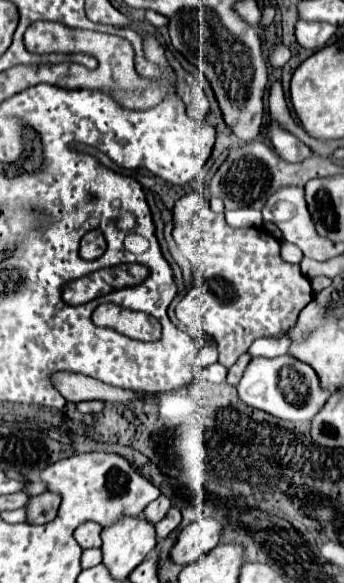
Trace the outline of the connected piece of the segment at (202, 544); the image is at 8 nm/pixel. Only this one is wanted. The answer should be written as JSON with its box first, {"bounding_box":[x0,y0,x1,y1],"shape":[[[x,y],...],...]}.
{"bounding_box":[169,517,221,565],"shape":[[[199,517],[179,533],[169,553],[171,561],[179,565],[193,563],[195,559],[207,555],[207,551],[211,551],[219,543],[219,537],[221,537],[221,523],[217,523],[211,517]]]}

